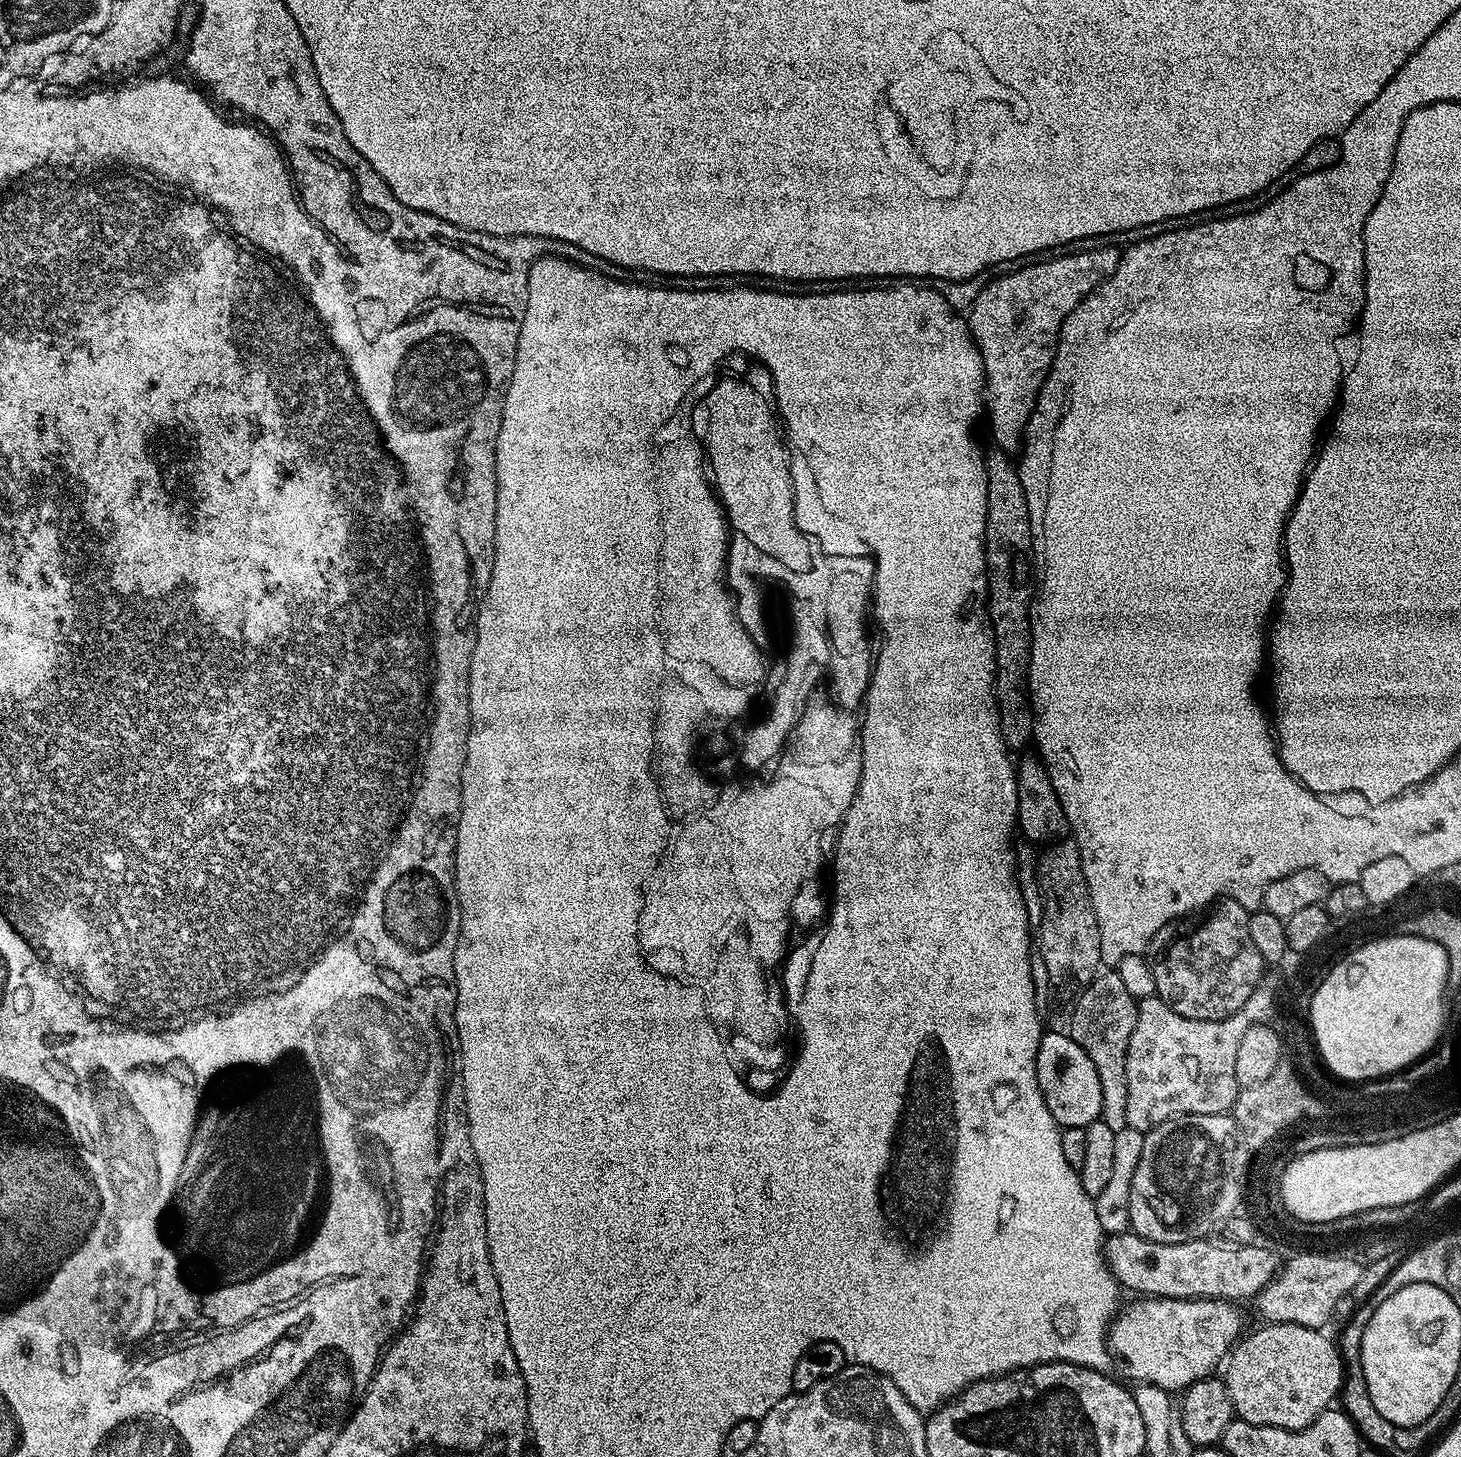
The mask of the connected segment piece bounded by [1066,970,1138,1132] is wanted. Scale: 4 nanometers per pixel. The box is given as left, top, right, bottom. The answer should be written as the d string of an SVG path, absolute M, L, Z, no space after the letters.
M1115 970L1103 972L1101 971L1085 987L1089 988L1081 994L1080 1001L1077 1002L1076 1009L1072 1012L1072 1025L1067 1025L1066 1031L1074 1038L1074 1042L1078 1042L1078 1046L1082 1046L1082 1050L1086 1050L1090 1062L1094 1062L1094 1070L1098 1070L1098 1078L1102 1084L1102 1106L1104 1107L1102 1118L1106 1122L1106 1126L1110 1126L1110 1130L1121 1132L1126 1126L1126 1050L1130 1046L1130 1034L1134 1034L1138 1000L1137 997L1130 994L1130 990L1126 990L1122 978Z

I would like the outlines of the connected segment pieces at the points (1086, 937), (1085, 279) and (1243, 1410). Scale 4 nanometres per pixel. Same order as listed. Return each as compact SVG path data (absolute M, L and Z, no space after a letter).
M1057 839L1045 847L1048 849L1040 856L1040 874L1038 873L1040 893L1044 901L1044 913L1038 927L1038 953L1046 962L1051 983L1056 986L1063 980L1091 981L1102 963L1100 923L1092 909L1092 893L1089 892L1084 877L1080 845L1075 839L1064 839Z
M1092 246L1081 247L1084 248L1081 252L1068 250L1051 258L1025 263L1028 264L1025 268L1016 268L990 281L977 294L972 313L966 316L968 331L984 363L986 420L988 416L992 423L995 447L1005 454L1021 451L1022 437L1032 417L1036 395L1044 390L1044 382L1052 371L1052 360L1058 354L1064 324L1120 264L1122 252L1119 247L1088 247Z
M1301 1322L1265 1323L1263 1327L1249 1336L1247 1333L1227 1357L1222 1379L1228 1387L1232 1410L1251 1424L1297 1432L1333 1407L1344 1385L1344 1360L1337 1341L1312 1328L1316 1326Z

